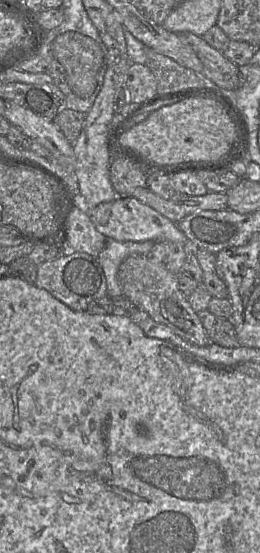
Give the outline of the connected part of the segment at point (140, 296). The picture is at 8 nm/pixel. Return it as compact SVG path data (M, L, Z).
M132 255L119 266L118 281L126 297L137 309L145 311L154 321L168 326L184 341L199 347L212 344L205 328L178 287L179 275L171 273L164 263L147 256Z

